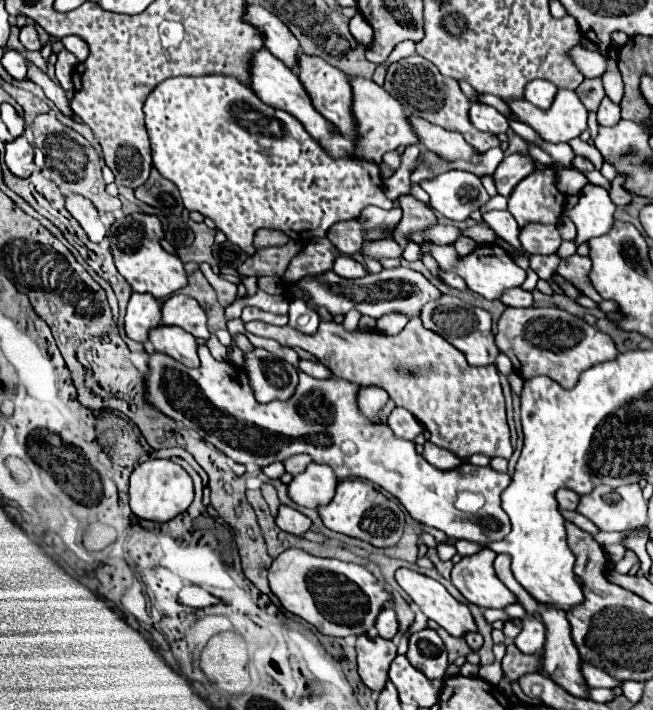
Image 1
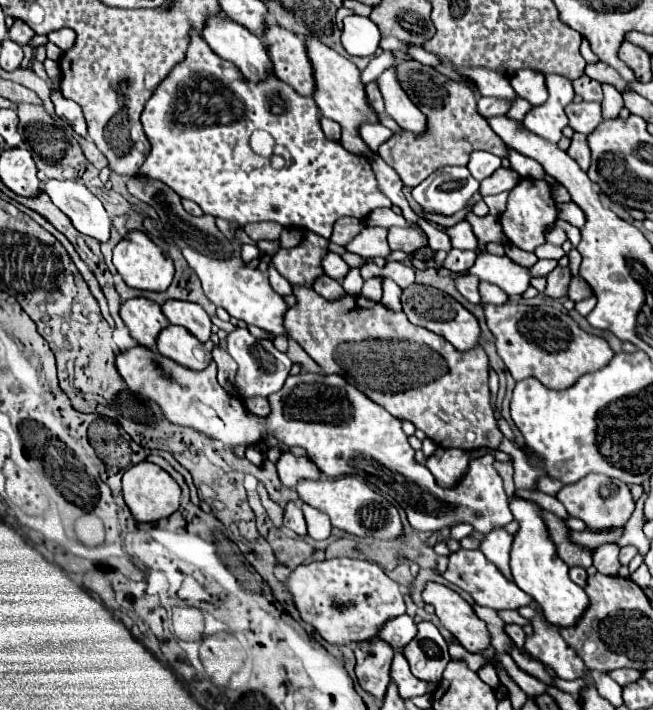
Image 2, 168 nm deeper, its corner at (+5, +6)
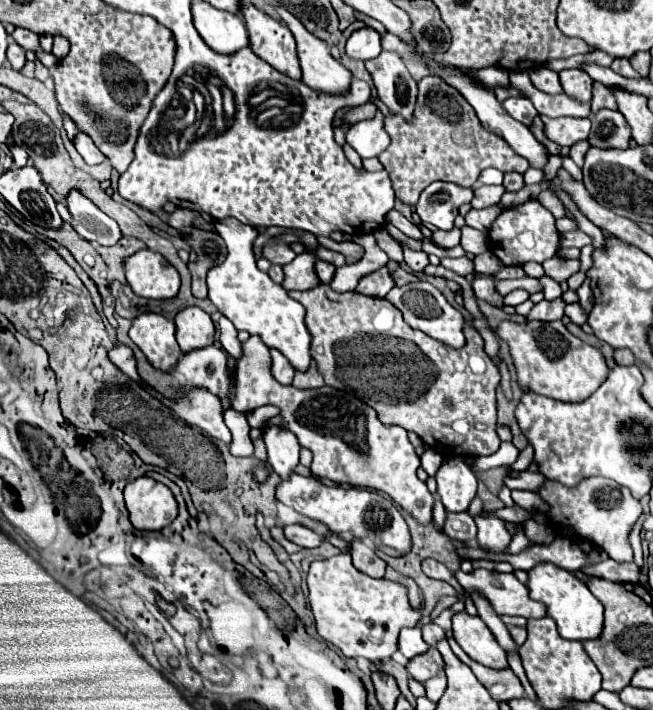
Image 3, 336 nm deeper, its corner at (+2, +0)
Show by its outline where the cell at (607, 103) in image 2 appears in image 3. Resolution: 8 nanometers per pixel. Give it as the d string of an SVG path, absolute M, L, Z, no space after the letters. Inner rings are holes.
M602 109L592 115L592 129L588 135L588 143L598 149L628 149L632 131L622 113Z

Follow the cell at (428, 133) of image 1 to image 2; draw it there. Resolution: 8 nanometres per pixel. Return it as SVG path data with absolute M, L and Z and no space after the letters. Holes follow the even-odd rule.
M387 69L379 79L379 89L385 99L385 111L389 117L393 117L405 131L411 131L415 135L421 135L427 131L425 115L411 103L407 93L399 87L399 81L395 77L393 69Z

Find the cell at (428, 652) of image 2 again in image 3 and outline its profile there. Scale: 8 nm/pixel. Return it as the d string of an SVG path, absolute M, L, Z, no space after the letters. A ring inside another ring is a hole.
M430 647L430 651L426 651L426 655L414 657L406 665L406 669L412 679L416 679L418 683L426 683L430 677L434 677L444 667L442 667L442 657L438 655L438 649Z

